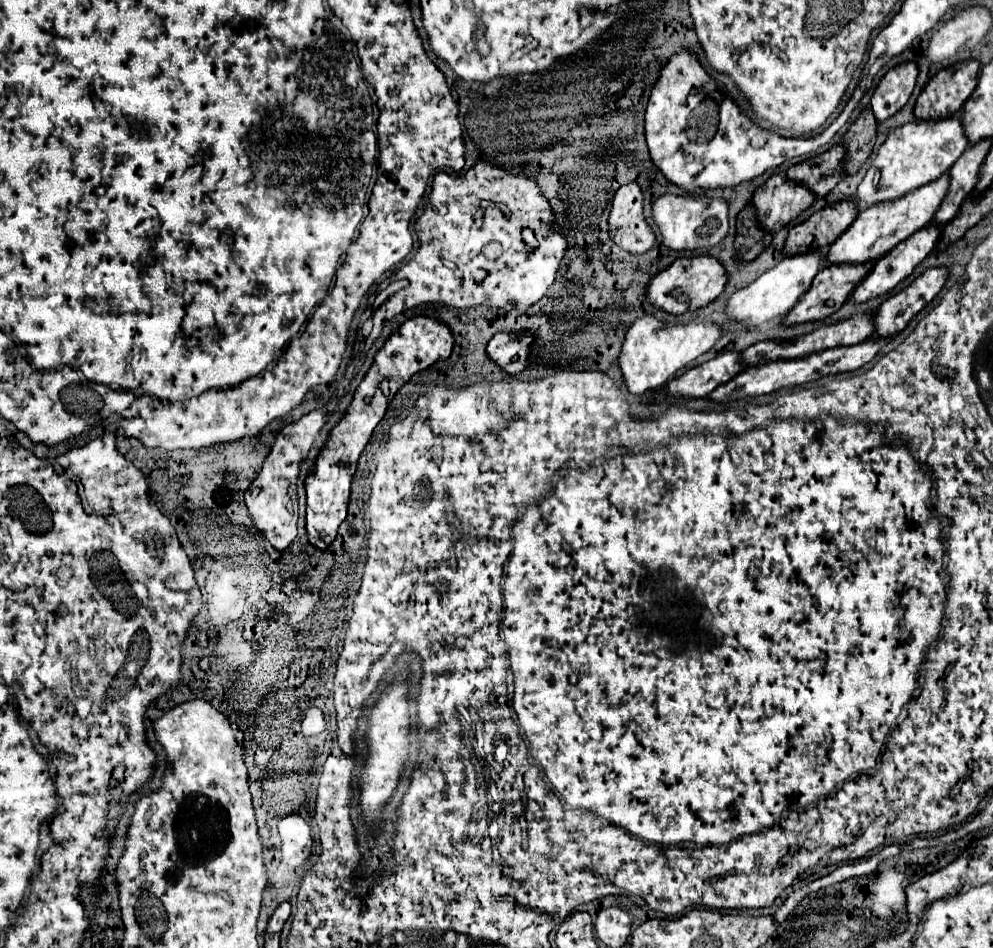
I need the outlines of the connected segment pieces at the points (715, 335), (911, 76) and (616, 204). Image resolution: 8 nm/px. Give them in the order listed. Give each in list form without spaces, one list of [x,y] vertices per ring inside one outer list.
[[[652,316],[638,318],[626,332],[626,340],[618,356],[618,368],[622,372],[626,390],[630,394],[644,394],[646,390],[660,388],[676,374],[676,370],[680,370],[700,354],[708,352],[712,344],[720,338],[720,334],[722,332],[718,326],[700,318],[678,326],[664,326]]]
[[[914,62],[900,64],[892,68],[876,86],[872,94],[870,108],[874,110],[876,122],[884,122],[886,118],[894,116],[912,96],[912,90],[916,86],[918,68]]]
[[[636,182],[620,186],[612,200],[608,234],[616,246],[630,254],[644,254],[654,246],[654,232],[642,214],[642,190]]]

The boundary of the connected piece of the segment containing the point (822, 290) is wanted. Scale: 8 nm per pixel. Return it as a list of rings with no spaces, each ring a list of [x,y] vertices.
[[[874,262],[870,264],[844,264],[844,266],[826,266],[820,274],[816,274],[812,286],[808,292],[802,294],[802,298],[796,302],[796,306],[782,318],[782,324],[784,326],[796,326],[796,324],[804,324],[804,322],[814,322],[814,320],[822,320],[822,318],[828,318],[832,312],[836,312],[836,308],[840,308],[848,294],[854,290],[854,286],[870,272],[870,268],[874,266]]]

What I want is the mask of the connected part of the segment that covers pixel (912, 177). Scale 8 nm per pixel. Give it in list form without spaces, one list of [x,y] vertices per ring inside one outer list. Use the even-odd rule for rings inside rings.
[[[946,118],[936,122],[908,122],[888,134],[886,142],[878,148],[878,154],[872,162],[872,168],[866,172],[864,180],[856,190],[856,204],[872,206],[880,202],[892,202],[932,180],[938,180],[948,168],[960,158],[968,142],[958,118]],[[874,172],[880,172],[880,178],[874,182]]]

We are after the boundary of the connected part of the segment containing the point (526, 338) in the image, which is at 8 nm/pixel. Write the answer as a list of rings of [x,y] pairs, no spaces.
[[[496,334],[486,348],[488,358],[498,364],[506,374],[520,374],[528,366],[528,346],[532,342],[530,334]]]

